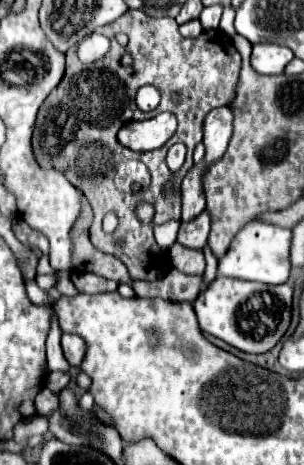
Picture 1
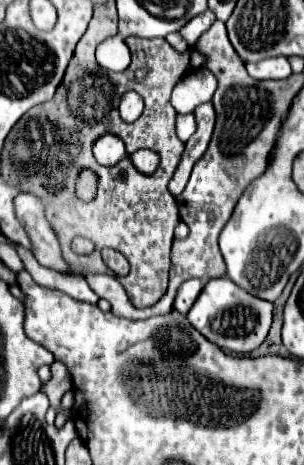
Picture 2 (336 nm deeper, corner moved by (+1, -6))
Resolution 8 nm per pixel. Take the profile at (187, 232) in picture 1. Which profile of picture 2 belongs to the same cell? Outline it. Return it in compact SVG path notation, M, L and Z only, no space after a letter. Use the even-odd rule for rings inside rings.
M199 278L187 280L187 282L179 288L179 292L177 292L177 298L175 298L173 308L179 310L179 312L183 312L183 314L187 314L189 308L193 306L193 302L197 300L197 296L199 296L201 290L203 290L203 282L201 282Z

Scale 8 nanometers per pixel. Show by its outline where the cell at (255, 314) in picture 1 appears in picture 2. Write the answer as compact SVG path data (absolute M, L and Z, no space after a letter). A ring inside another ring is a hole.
M223 276L205 284L199 298L187 312L187 318L193 328L197 328L209 342L217 344L219 348L231 350L235 354L249 354L259 348L269 334L273 320L273 304L245 292L233 280Z

